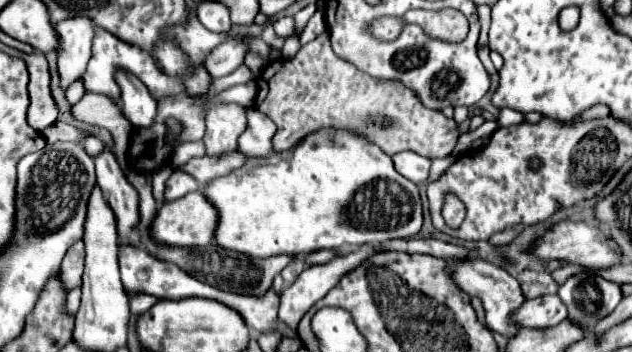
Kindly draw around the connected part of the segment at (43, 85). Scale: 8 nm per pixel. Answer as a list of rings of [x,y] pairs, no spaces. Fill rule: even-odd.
[[[41,51],[21,55],[29,71],[29,107],[27,123],[35,131],[43,131],[47,125],[53,125],[57,119],[57,107],[49,91],[49,67]]]

